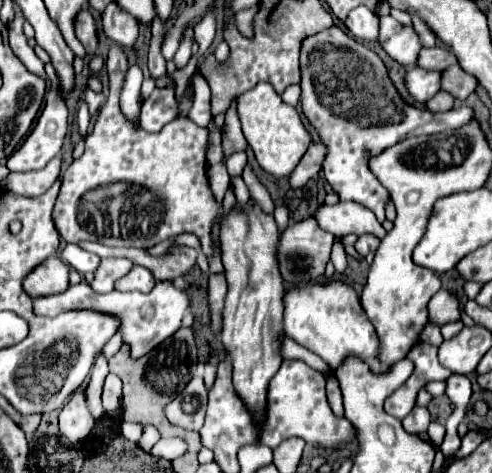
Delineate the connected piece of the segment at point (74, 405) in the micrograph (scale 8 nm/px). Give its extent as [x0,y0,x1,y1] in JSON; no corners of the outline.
[60,387,96,443]

